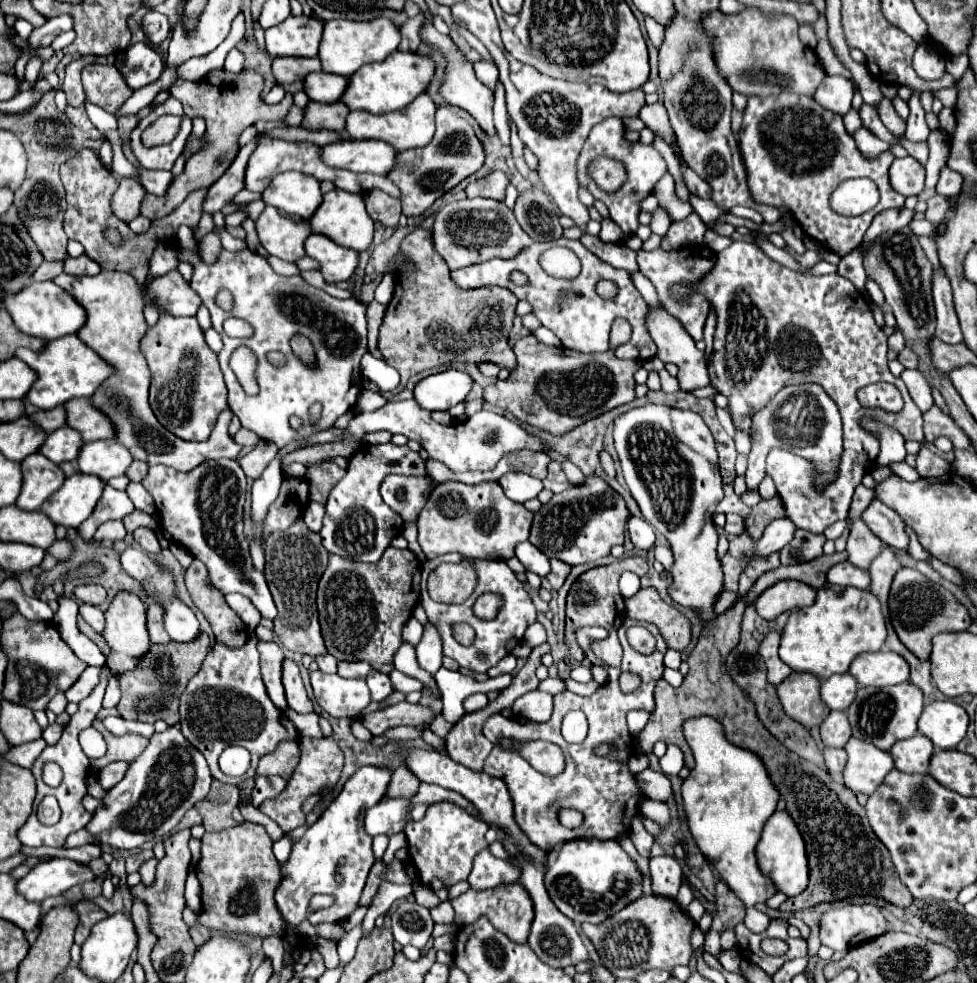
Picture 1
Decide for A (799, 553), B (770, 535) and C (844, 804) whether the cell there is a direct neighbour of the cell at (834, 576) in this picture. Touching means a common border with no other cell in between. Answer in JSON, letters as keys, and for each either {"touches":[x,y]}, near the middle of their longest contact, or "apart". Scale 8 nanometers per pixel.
{"A":"apart","B":"apart","C":{"touches":[827,572]}}

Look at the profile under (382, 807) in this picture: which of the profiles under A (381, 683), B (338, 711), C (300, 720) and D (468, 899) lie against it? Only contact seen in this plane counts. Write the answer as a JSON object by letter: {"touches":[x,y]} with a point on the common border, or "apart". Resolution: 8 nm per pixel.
{"A":"apart","B":"apart","C":"apart","D":"apart"}

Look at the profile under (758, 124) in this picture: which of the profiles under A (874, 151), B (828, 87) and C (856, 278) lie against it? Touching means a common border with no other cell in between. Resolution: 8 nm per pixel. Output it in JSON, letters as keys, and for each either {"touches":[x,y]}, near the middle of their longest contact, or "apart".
{"A":{"touches":[862,153]},"B":{"touches":[826,108]},"C":{"touches":[851,251]}}

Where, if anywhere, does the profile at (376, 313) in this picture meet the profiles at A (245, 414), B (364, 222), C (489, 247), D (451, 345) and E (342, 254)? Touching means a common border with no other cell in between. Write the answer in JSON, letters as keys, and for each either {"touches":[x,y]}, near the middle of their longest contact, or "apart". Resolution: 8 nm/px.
{"A":{"touches":[366,327]},"B":"apart","C":"apart","D":{"touches":[379,328]},"E":"apart"}

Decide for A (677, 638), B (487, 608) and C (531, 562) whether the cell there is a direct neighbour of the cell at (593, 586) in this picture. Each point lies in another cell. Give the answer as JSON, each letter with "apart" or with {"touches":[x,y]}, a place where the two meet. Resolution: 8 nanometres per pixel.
{"A":{"touches":[624,607]},"B":"apart","C":"apart"}

